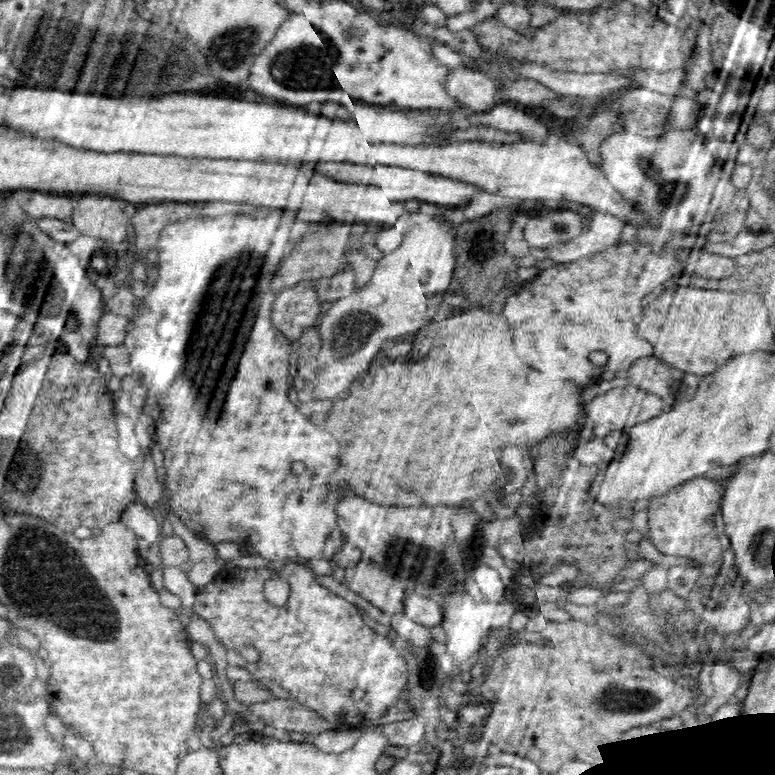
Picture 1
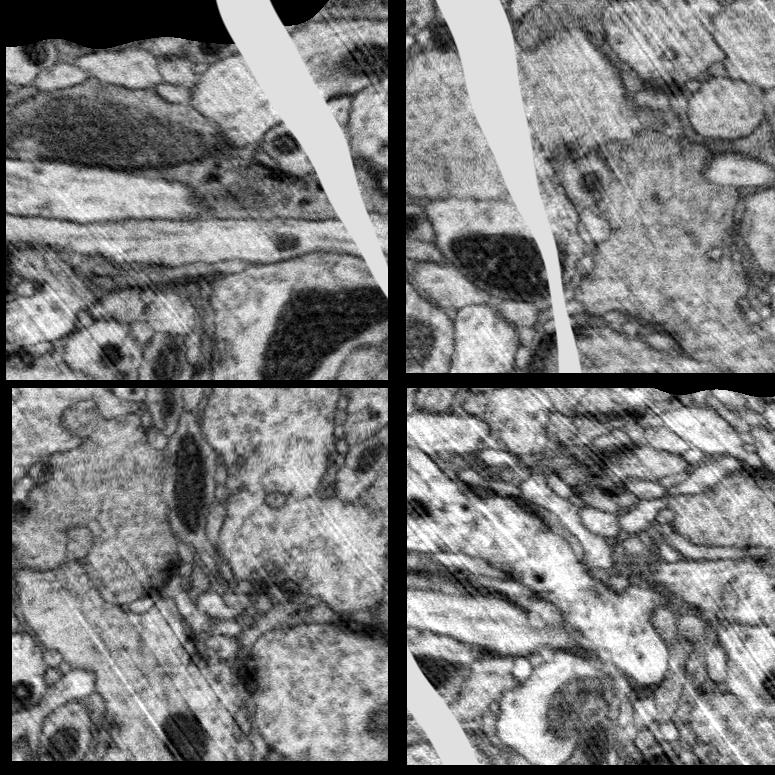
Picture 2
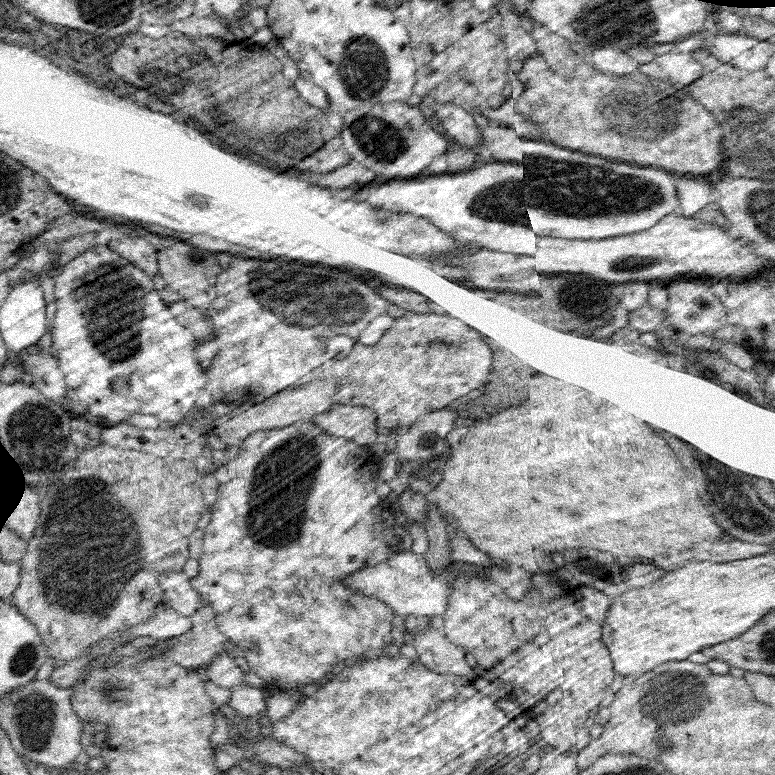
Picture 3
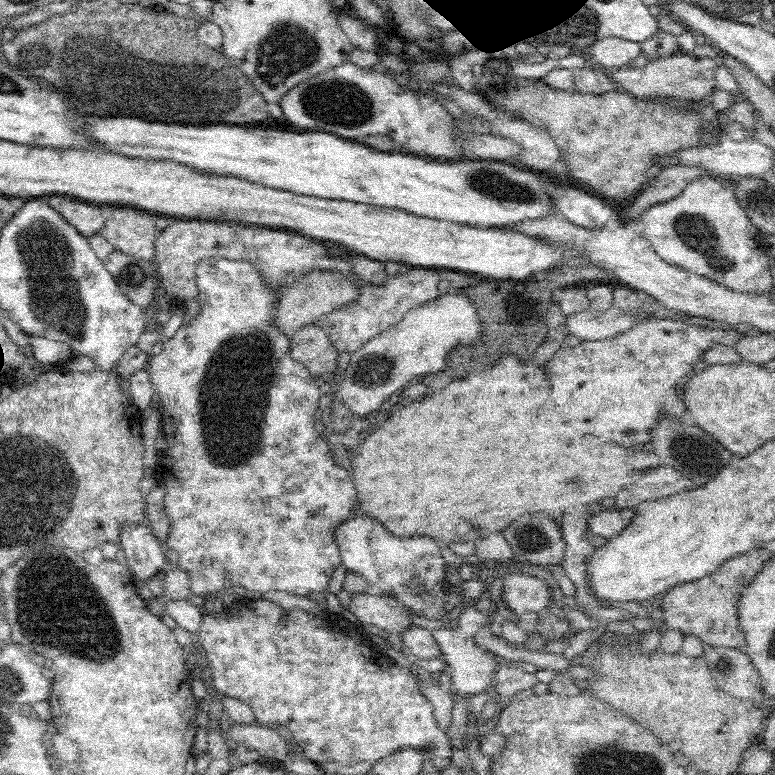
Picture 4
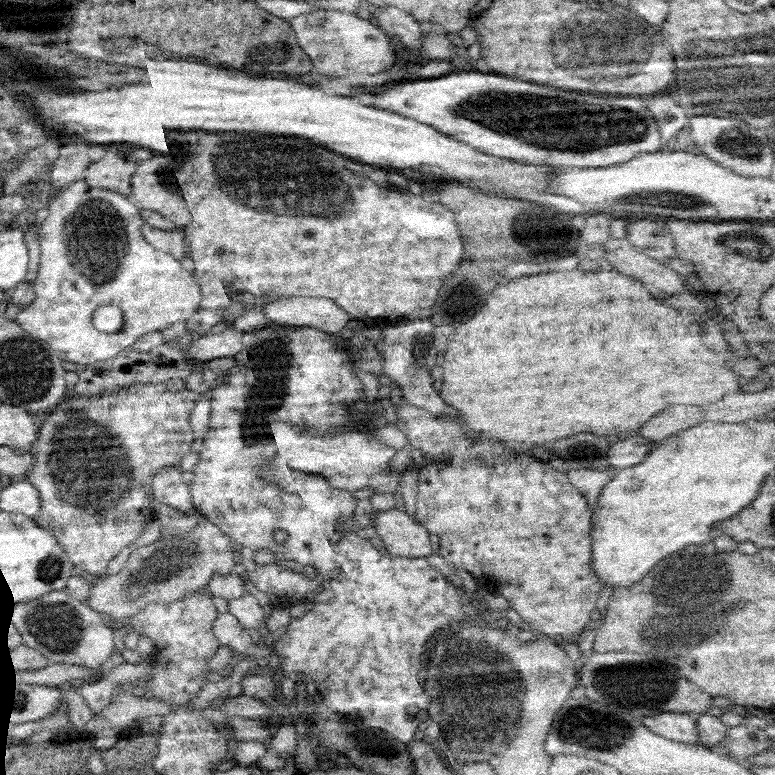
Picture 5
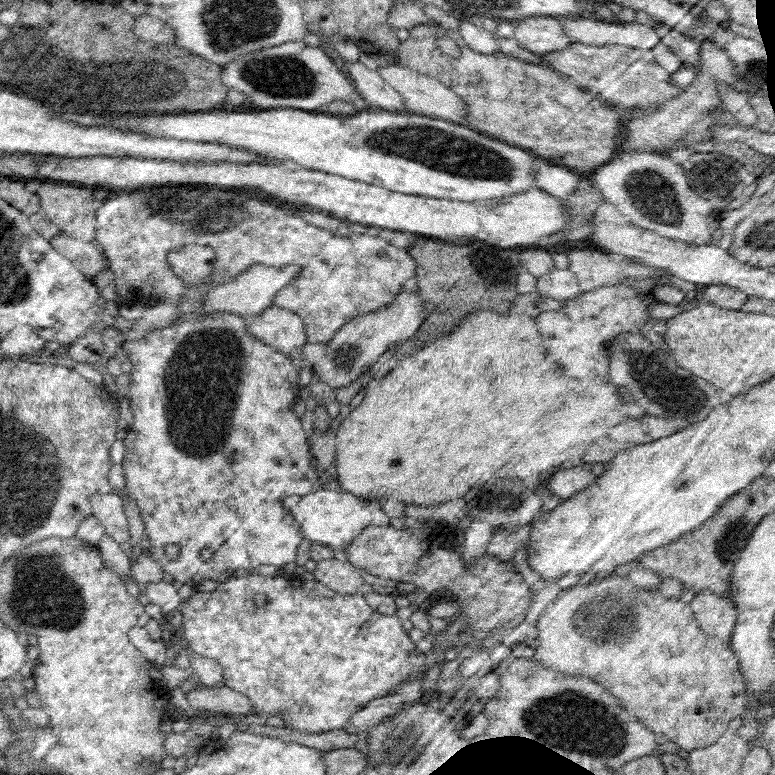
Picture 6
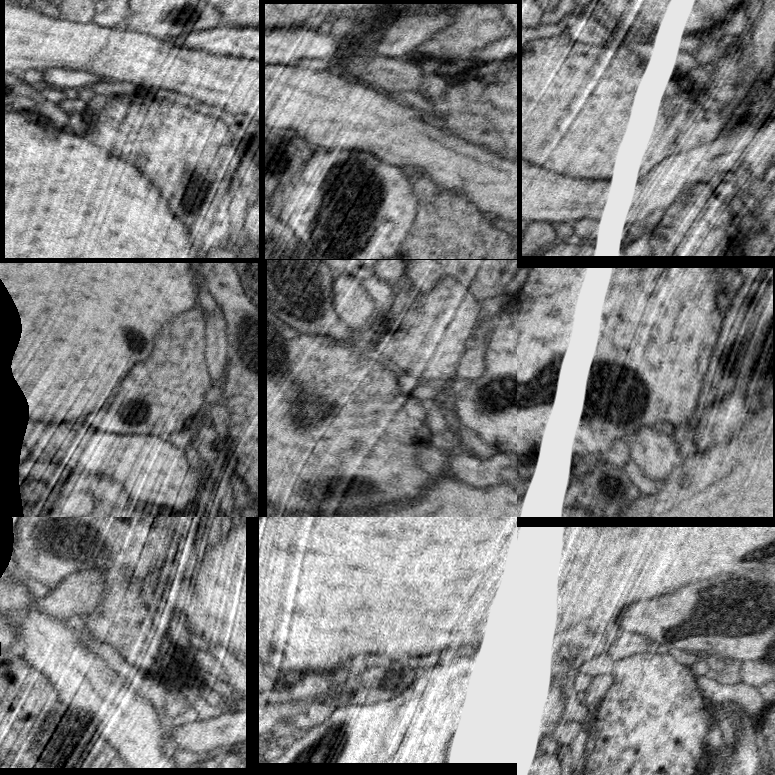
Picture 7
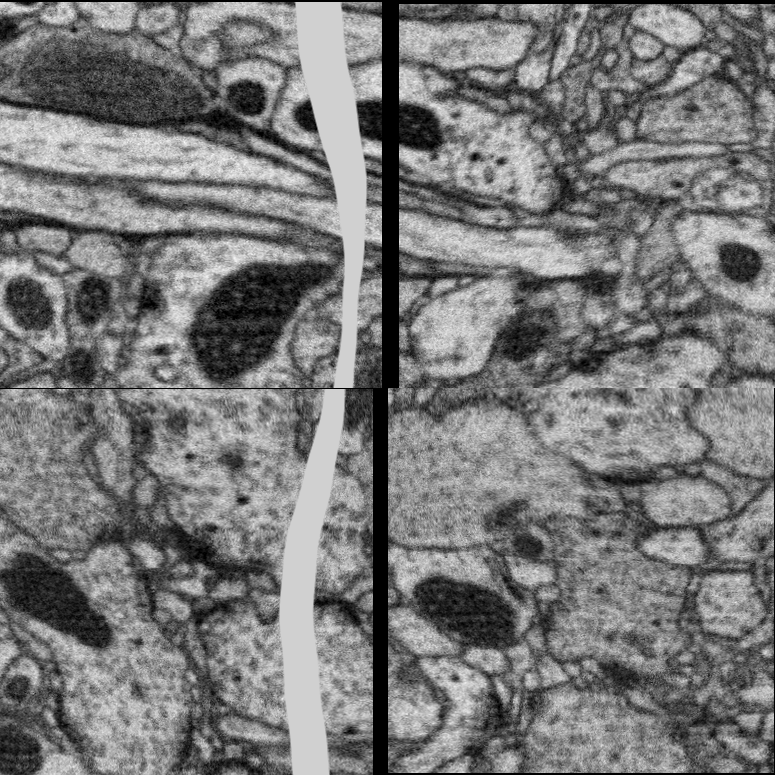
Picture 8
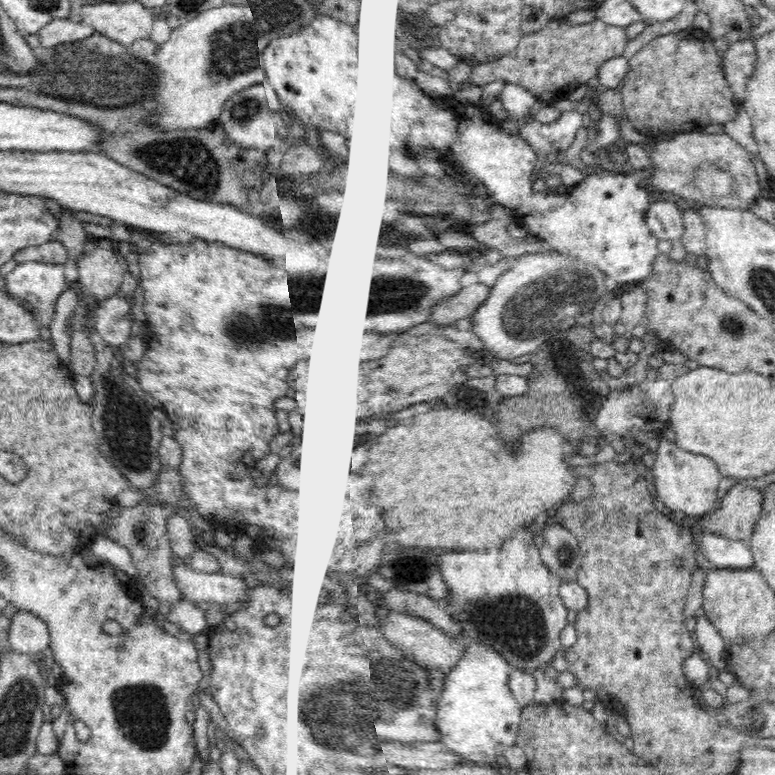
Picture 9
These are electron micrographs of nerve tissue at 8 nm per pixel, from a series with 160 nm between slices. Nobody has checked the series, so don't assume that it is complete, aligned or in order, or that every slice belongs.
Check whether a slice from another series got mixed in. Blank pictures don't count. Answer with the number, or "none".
7

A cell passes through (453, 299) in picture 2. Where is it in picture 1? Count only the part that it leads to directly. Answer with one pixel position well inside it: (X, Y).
(365, 578)

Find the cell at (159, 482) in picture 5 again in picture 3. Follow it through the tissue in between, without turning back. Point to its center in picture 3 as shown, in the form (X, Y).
(180, 596)

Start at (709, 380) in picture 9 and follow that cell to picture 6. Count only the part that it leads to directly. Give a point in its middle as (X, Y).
(728, 348)

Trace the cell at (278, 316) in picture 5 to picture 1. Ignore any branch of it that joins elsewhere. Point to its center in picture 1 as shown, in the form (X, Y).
(296, 308)

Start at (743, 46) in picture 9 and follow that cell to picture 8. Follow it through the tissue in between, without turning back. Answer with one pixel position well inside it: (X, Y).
(768, 105)

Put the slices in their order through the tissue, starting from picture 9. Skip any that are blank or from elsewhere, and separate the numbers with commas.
9, 2, 8, 1, 4, 6, 3, 5

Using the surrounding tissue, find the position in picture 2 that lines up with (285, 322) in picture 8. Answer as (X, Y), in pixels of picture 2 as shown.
(329, 355)

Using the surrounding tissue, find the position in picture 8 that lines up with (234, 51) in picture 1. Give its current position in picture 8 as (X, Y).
(253, 90)

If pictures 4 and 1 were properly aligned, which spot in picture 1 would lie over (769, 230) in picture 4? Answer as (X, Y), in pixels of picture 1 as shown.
(725, 145)

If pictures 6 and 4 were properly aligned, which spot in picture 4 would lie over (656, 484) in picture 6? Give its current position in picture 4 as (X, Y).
(666, 535)

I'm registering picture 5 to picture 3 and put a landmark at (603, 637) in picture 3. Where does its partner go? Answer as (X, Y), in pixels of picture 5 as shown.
(601, 531)

